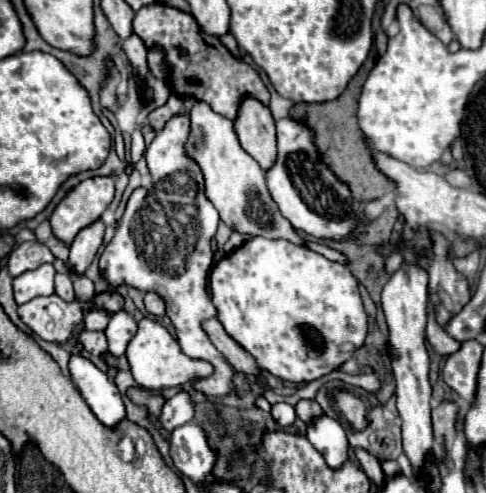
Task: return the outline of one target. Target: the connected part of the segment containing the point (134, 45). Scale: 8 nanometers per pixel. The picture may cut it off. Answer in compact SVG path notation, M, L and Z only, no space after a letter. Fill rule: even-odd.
M132 33L128 39L124 39L122 49L126 51L126 55L128 55L128 59L130 59L136 75L138 75L140 79L144 79L144 75L146 75L146 71L148 71L148 65L146 65L146 51L148 51L148 49L146 49L144 41L142 41L136 33Z

